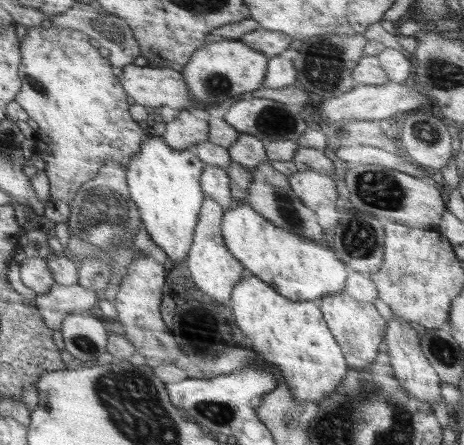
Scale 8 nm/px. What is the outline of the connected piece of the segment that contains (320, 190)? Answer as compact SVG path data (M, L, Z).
M305 170L290 176L289 185L305 207L316 211L321 204L335 202L339 197L333 175L335 172L329 176L317 170Z

